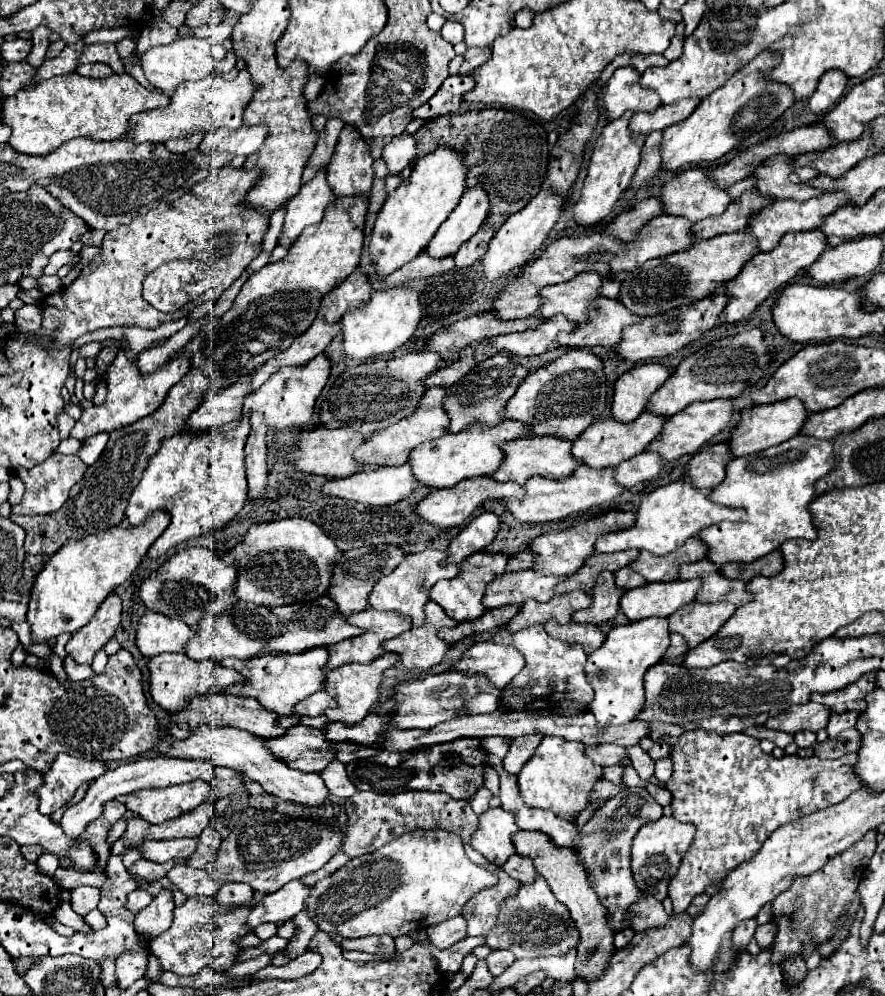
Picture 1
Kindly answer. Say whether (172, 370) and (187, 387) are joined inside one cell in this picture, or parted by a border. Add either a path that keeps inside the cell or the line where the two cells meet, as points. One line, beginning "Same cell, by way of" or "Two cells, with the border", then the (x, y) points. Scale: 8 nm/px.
Two cells, with the border (142, 419), (148, 416), (148, 414), (153, 414), (162, 405), (172, 386), (177, 384), (191, 370), (191, 367)

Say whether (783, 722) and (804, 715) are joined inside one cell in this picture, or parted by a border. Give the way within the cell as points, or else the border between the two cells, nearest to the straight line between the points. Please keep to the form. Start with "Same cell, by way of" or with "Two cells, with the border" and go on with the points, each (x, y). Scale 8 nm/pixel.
Same cell, by way of (793, 719)

